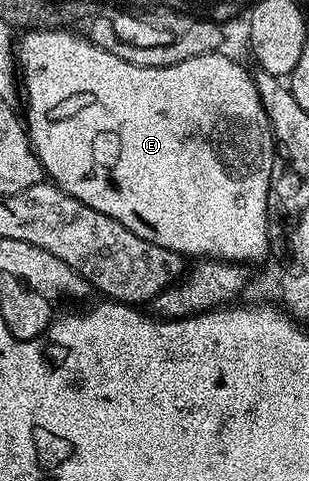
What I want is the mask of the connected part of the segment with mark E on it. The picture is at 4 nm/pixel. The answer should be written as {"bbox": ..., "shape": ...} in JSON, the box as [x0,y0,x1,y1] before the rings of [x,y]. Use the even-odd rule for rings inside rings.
{"bbox":[16,29,276,264],"shape":[[[43,29],[44,31],[28,31],[24,36],[19,36],[18,46],[16,47],[16,57],[18,60],[18,75],[22,80],[22,91],[28,94],[28,119],[26,115],[26,130],[28,139],[32,143],[32,152],[38,157],[38,161],[44,167],[45,176],[51,182],[55,183],[70,197],[74,197],[78,201],[82,201],[86,205],[90,205],[90,209],[98,209],[98,213],[106,213],[106,217],[114,217],[114,221],[118,221],[122,225],[126,225],[126,229],[130,229],[130,233],[134,233],[138,237],[142,237],[146,241],[150,241],[154,245],[162,245],[162,249],[170,249],[176,251],[182,257],[207,257],[209,259],[228,260],[232,263],[251,264],[251,259],[256,259],[260,254],[269,250],[268,242],[268,225],[266,222],[266,204],[268,202],[268,190],[270,189],[270,181],[272,180],[272,163],[276,159],[276,145],[272,142],[272,129],[268,126],[268,118],[262,109],[262,103],[258,97],[256,83],[253,76],[244,69],[240,63],[235,63],[230,56],[225,53],[213,53],[210,55],[199,55],[198,57],[190,57],[186,61],[178,61],[174,65],[166,65],[165,67],[143,67],[142,65],[134,65],[130,61],[122,61],[122,57],[118,57],[114,53],[110,53],[106,49],[102,49],[98,45],[94,45],[92,40],[83,34],[75,35],[72,31],[62,31],[63,29]]]}

